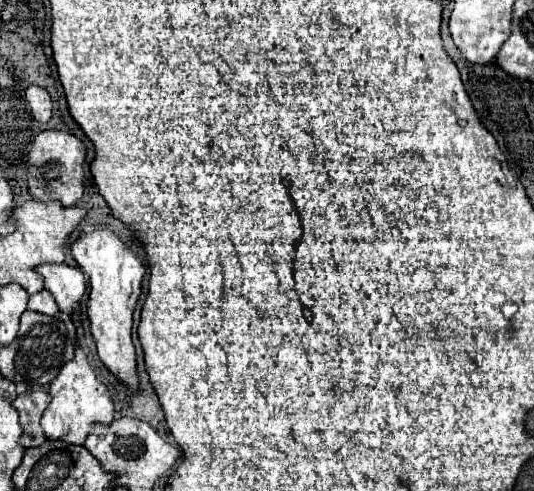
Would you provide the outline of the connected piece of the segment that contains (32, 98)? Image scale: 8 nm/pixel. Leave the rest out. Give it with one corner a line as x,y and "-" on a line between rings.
29,86
27,88
27,102
31,106
33,118
41,124
47,124
51,114
53,114
53,104
51,104
51,98
49,98
47,90
43,90
39,86

